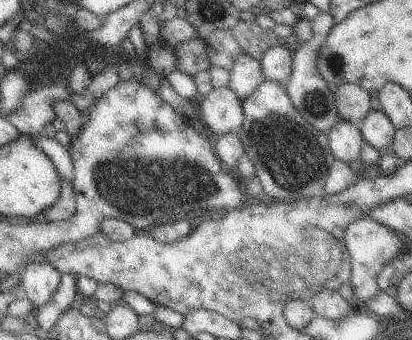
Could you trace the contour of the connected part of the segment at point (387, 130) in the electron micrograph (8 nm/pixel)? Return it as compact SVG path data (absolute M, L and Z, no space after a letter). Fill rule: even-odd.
M371 109L360 128L363 138L381 152L394 141L396 128L384 111Z

